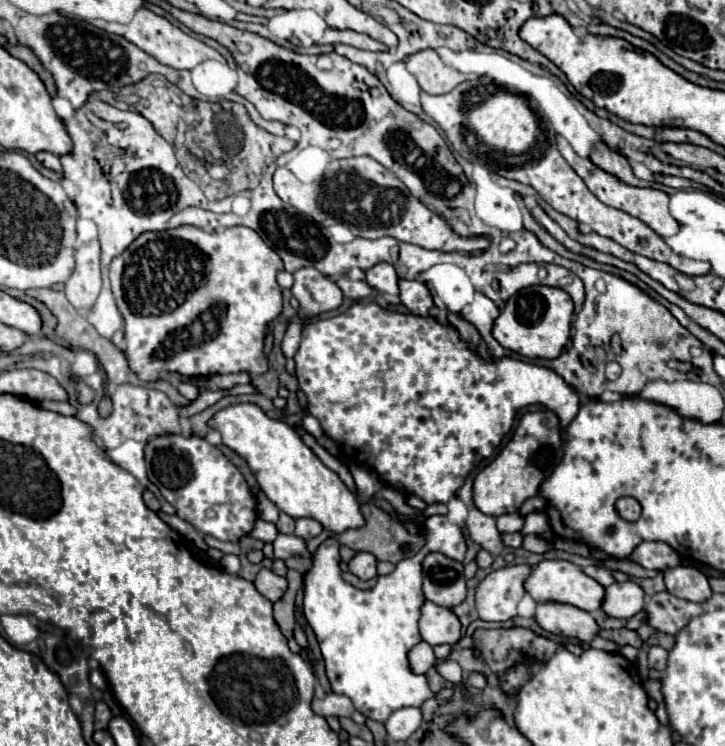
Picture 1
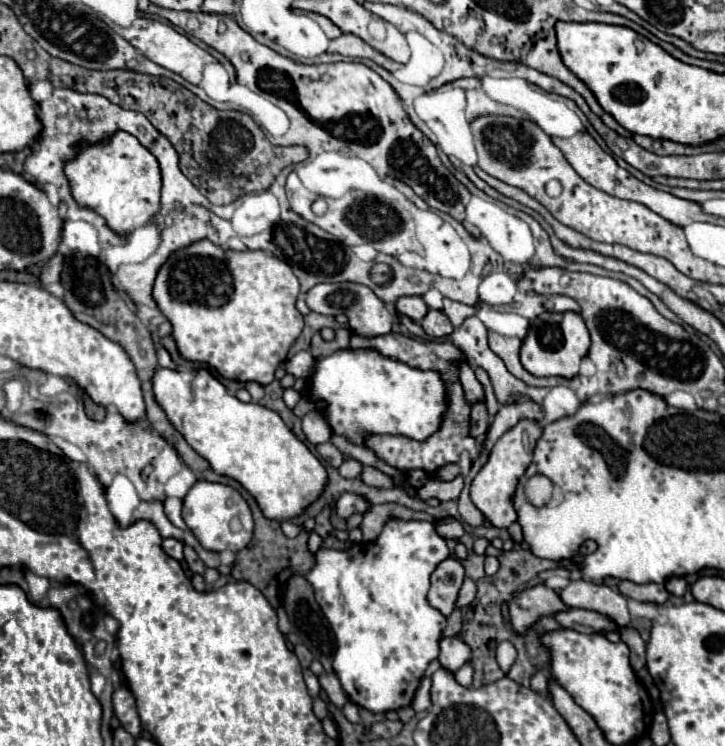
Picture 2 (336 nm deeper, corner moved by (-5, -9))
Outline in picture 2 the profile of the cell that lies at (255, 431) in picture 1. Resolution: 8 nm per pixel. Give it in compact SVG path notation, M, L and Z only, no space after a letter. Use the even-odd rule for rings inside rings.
M158 368L152 382L156 402L172 426L218 474L238 480L256 498L266 518L290 520L322 496L328 486L326 468L274 410L240 402L204 368L192 372Z

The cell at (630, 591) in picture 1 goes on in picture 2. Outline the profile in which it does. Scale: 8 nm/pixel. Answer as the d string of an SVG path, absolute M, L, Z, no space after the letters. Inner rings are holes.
M622 580L618 584L618 590L622 596L642 602L654 602L654 604L666 604L668 590L664 584L634 584L630 580Z

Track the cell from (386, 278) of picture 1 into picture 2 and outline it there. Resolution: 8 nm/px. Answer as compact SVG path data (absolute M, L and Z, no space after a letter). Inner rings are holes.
M402 296L396 300L396 310L400 314L406 314L408 318L412 318L414 322L420 322L426 316L428 306L424 304L424 300L420 296Z

